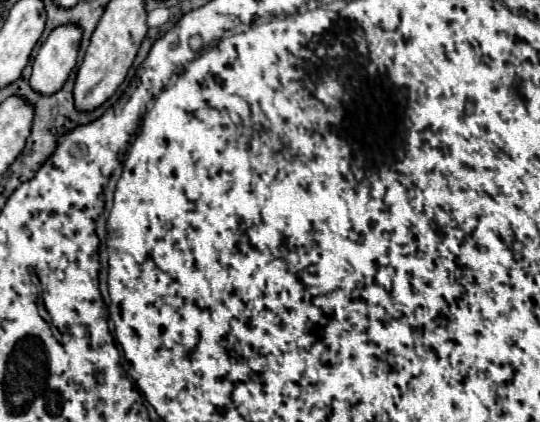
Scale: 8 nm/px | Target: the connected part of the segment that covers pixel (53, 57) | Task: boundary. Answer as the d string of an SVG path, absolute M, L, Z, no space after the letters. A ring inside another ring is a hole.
M66 23L56 27L42 43L30 77L30 85L40 93L54 93L62 89L68 75L76 67L78 47L82 39L82 27L78 23Z

